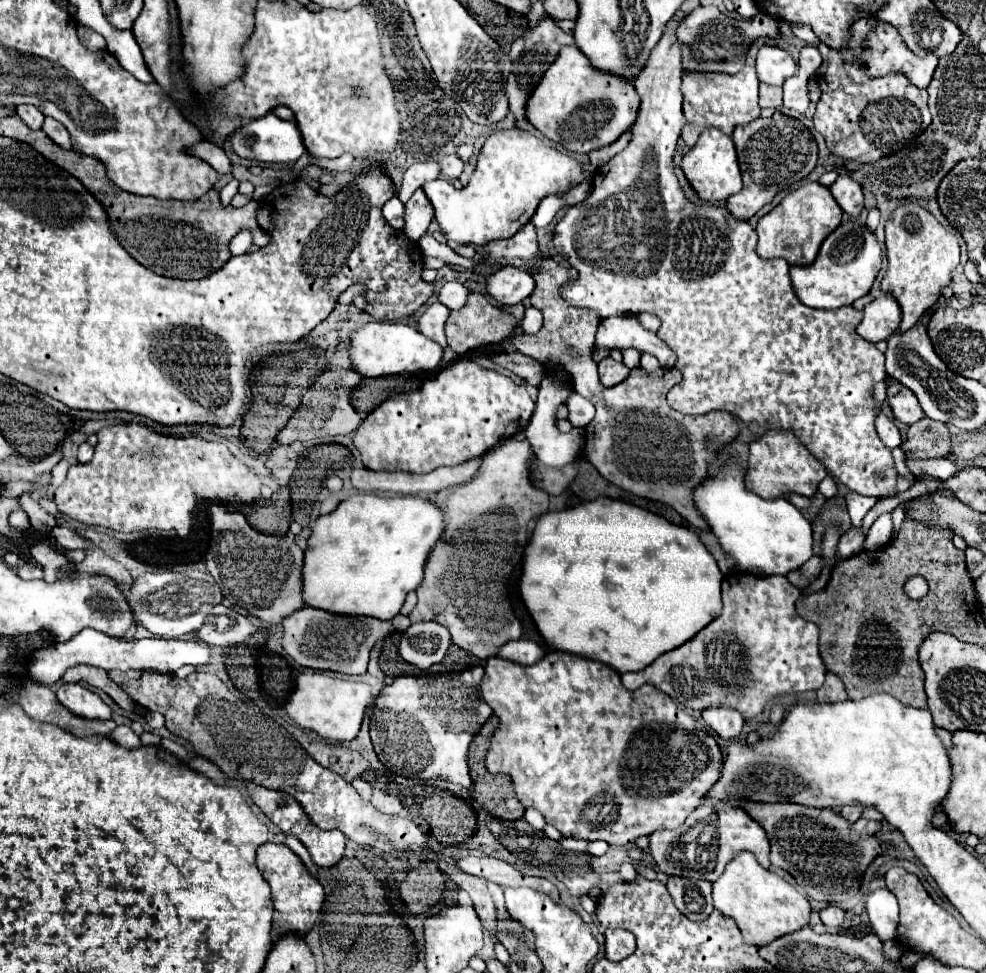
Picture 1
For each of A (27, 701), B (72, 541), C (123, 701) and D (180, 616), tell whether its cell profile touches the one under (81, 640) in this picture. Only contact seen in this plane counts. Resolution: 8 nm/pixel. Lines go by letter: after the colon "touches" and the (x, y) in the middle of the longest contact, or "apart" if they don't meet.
A: touches (41, 683)
B: apart
C: touches (85, 664)
D: touches (166, 638)

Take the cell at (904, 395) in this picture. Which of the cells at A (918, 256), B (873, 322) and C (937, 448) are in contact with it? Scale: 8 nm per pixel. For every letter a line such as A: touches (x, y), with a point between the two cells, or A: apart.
A: apart
B: apart
C: touches (917, 421)

